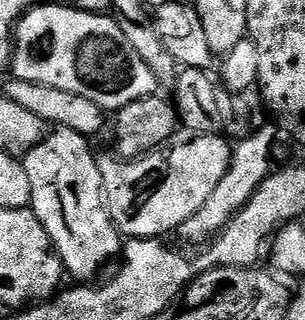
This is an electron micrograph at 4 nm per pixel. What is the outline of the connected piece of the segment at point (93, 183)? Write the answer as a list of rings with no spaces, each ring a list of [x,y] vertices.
[[[52,128],[32,147],[26,157],[22,158],[25,171],[29,175],[29,187],[31,188],[30,209],[41,219],[41,227],[49,235],[51,244],[55,247],[55,253],[63,260],[63,268],[71,273],[79,283],[87,283],[99,273],[99,268],[106,261],[111,261],[120,256],[121,234],[111,222],[107,214],[107,207],[103,199],[103,180],[99,170],[99,157],[91,154],[91,145],[86,136],[72,129]]]

